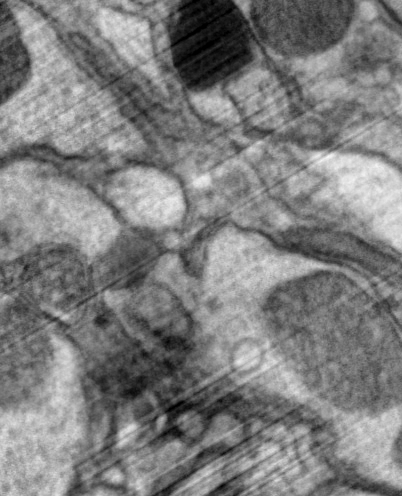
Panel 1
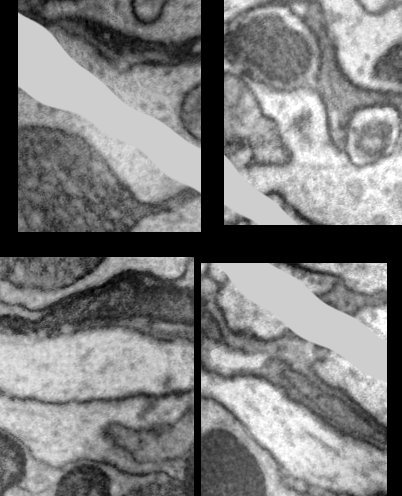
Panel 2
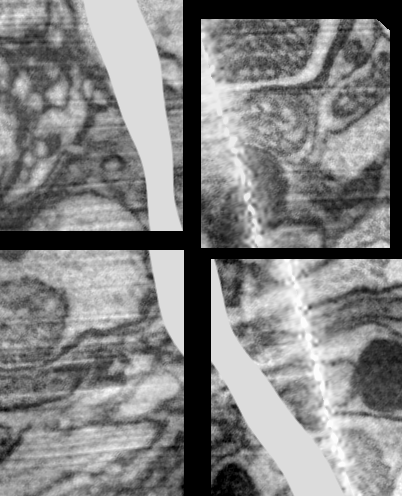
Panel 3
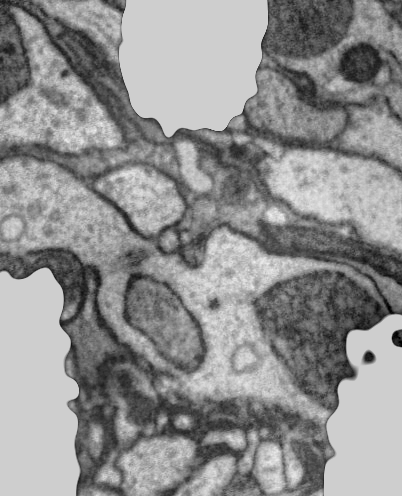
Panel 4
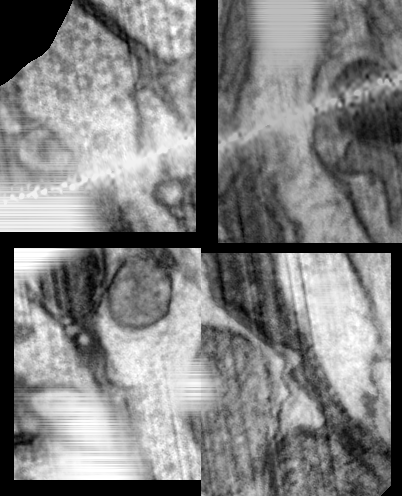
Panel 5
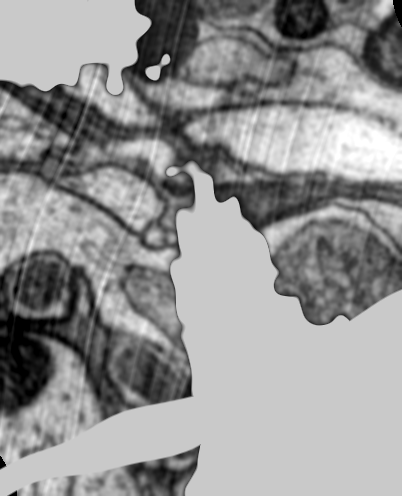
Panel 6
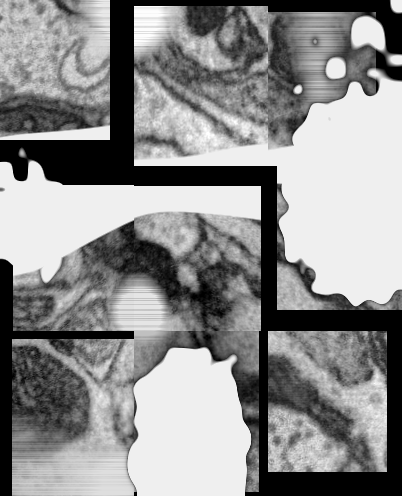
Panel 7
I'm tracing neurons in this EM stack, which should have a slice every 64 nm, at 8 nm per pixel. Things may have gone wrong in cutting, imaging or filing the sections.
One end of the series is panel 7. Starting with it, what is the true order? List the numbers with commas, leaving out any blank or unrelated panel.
7, 3, 1, 4, 6, 2, 5

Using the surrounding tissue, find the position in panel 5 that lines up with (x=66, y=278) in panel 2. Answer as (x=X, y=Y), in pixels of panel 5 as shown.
(x=251, y=348)

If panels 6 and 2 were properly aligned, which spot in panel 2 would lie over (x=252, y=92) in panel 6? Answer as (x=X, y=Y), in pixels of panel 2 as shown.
(x=127, y=409)

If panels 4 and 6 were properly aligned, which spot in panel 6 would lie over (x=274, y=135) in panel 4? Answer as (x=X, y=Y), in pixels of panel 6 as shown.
(x=233, y=100)

